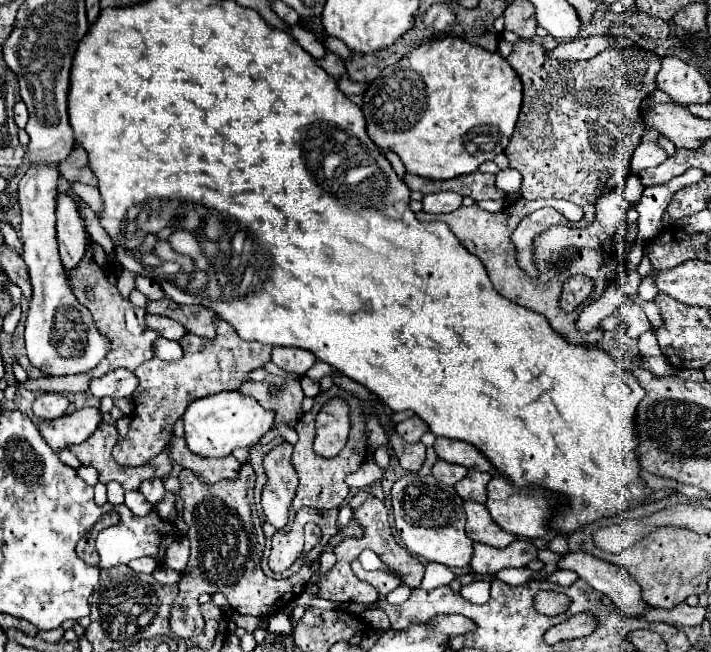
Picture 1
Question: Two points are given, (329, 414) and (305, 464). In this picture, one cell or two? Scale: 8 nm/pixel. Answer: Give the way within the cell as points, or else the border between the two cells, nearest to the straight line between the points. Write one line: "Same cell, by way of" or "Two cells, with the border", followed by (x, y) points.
Two cells, with the border (342, 397), (330, 398), (321, 405), (315, 419), (313, 451), (322, 458), (335, 458), (347, 444), (351, 424)

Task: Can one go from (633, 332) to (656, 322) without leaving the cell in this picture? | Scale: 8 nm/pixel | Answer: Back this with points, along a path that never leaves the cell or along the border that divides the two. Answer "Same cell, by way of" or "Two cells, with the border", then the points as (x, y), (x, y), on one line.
Two cells, with the border (628, 301), (634, 302), (635, 304), (642, 306), (642, 309), (644, 310), (647, 318), (649, 319), (649, 322), (651, 323), (651, 327)

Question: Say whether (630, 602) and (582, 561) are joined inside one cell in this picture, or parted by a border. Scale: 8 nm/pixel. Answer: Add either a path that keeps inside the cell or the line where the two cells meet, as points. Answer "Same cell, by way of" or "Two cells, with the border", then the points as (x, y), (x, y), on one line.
Same cell, by way of (602, 572)

